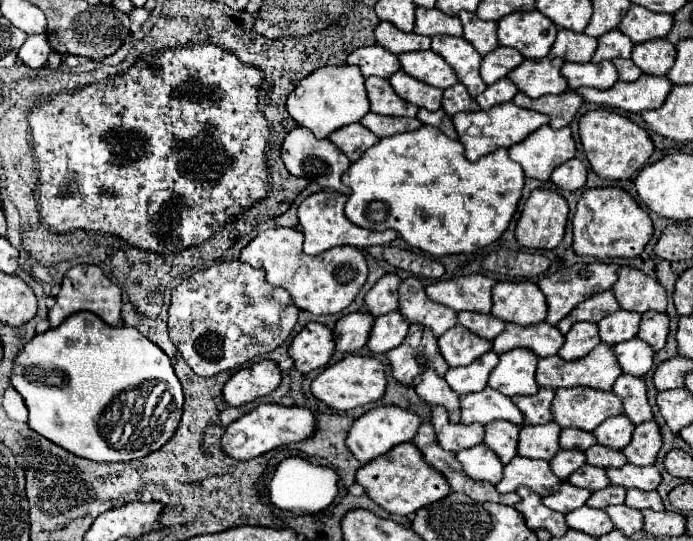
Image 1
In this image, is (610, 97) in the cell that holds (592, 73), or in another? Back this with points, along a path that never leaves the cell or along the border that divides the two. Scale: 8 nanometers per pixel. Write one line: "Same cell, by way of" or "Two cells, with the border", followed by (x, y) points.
Two cells, with the border (576, 91), (578, 88), (581, 87), (588, 87), (598, 90), (608, 90), (608, 88), (612, 88), (612, 86), (617, 81), (619, 81)

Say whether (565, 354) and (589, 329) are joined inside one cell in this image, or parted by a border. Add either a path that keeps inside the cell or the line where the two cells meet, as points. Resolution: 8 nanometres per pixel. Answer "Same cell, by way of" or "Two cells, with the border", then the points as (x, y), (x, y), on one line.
Same cell, by way of (576, 338)

